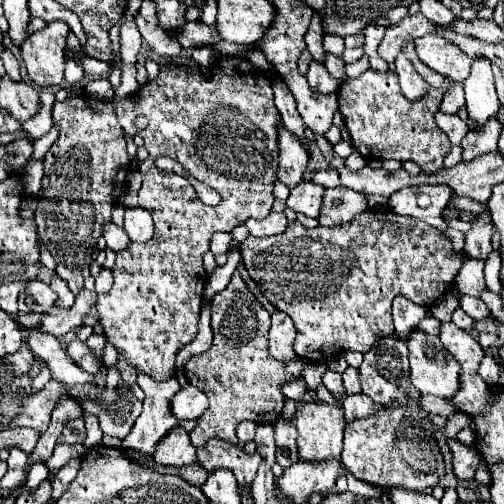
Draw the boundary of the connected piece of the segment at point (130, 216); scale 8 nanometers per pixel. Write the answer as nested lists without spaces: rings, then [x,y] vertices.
[[[145,209],[125,211],[125,231],[133,243],[147,243],[153,237],[153,219]]]

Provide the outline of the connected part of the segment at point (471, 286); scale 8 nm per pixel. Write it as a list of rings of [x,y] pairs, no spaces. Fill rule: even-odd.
[[[469,259],[469,261],[463,263],[459,275],[455,277],[455,285],[457,285],[465,295],[479,297],[479,293],[483,293],[483,289],[485,289],[483,265],[485,265],[485,261],[481,261],[481,259]]]

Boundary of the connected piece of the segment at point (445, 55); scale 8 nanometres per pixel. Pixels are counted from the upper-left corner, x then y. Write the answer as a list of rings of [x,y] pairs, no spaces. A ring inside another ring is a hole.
[[[427,35],[415,41],[419,59],[433,71],[451,77],[453,81],[465,81],[471,71],[471,57],[467,57],[457,45],[443,39],[441,35]]]

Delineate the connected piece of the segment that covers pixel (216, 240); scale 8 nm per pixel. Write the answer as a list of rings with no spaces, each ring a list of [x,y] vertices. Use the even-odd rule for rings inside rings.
[[[215,233],[215,237],[211,239],[211,251],[213,251],[215,255],[217,255],[217,253],[227,253],[229,241],[231,241],[231,235],[229,235],[229,233]]]

